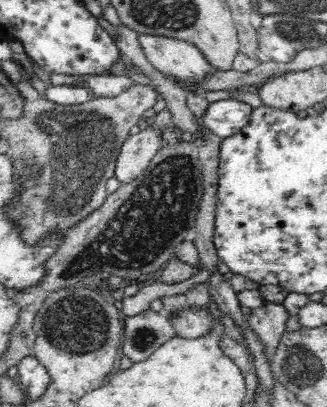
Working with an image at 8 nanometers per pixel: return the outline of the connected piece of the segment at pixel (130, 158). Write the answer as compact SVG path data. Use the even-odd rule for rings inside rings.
M142 126L139 133L131 134L121 145L115 160L114 176L120 183L131 183L143 175L153 156L164 146L157 127Z

